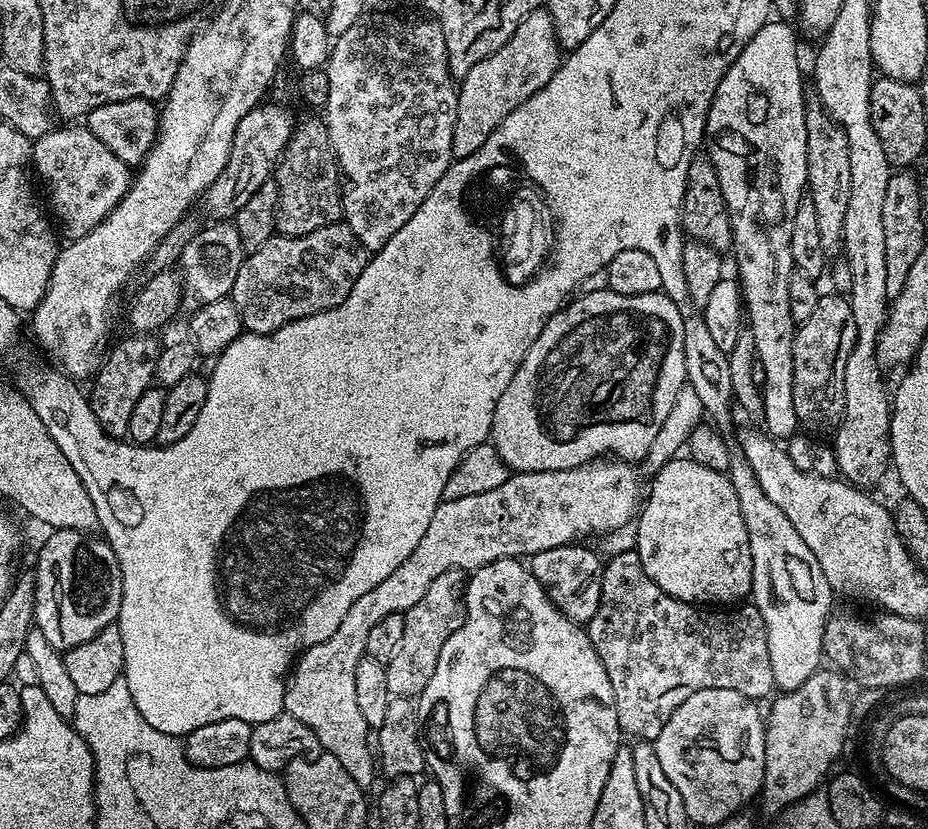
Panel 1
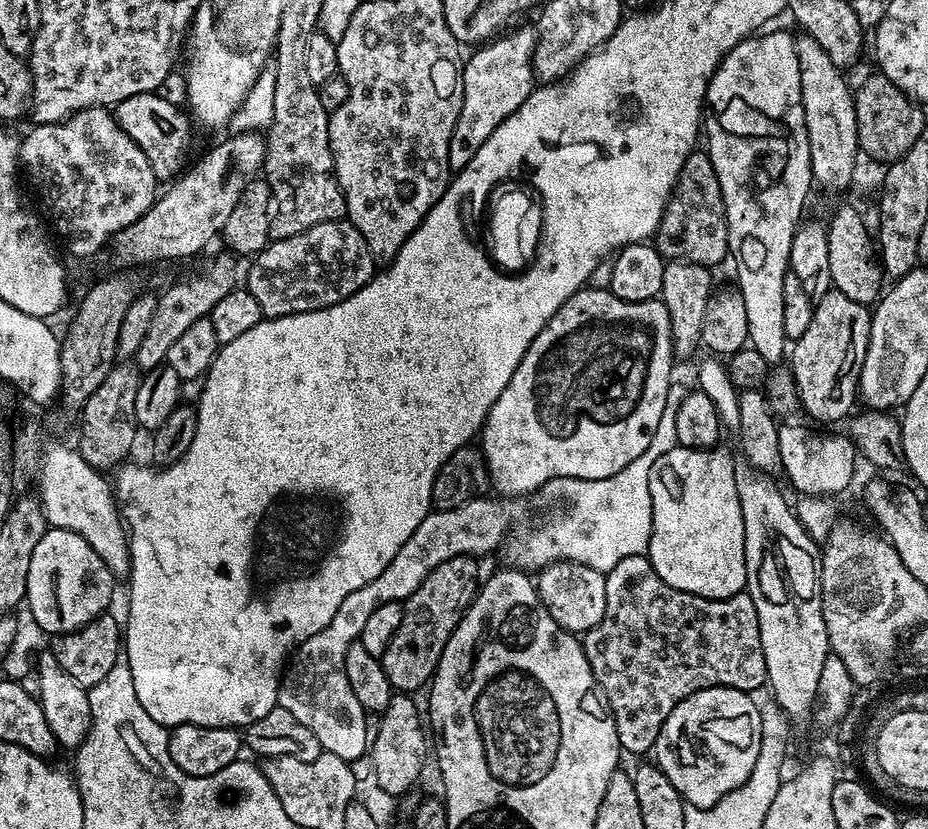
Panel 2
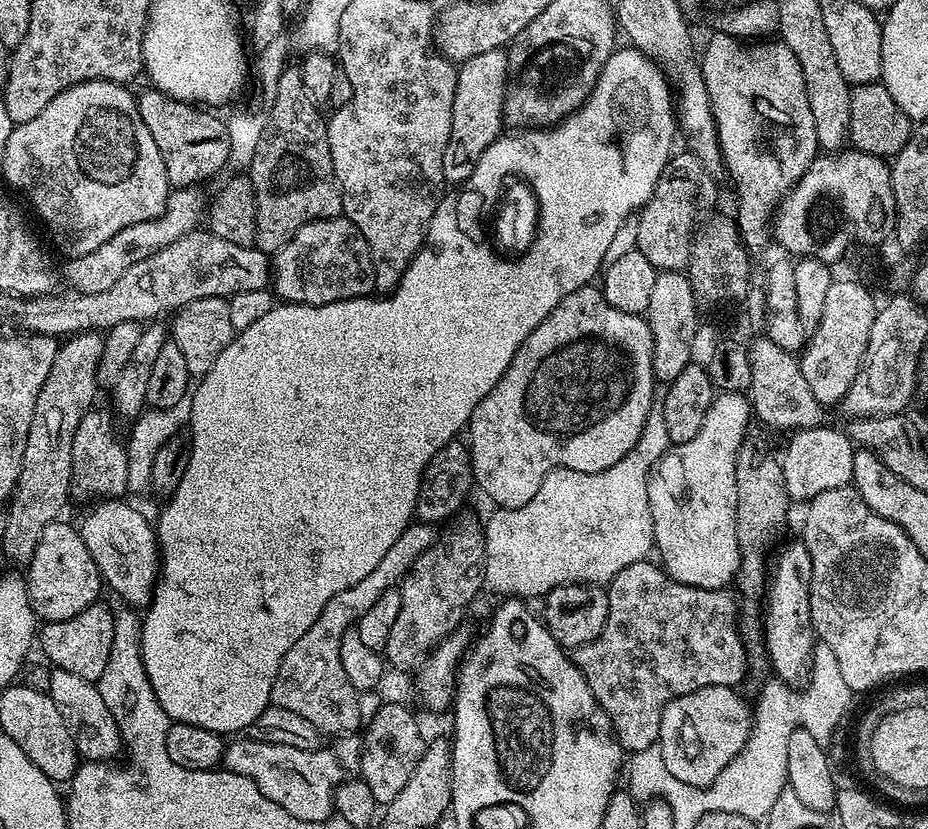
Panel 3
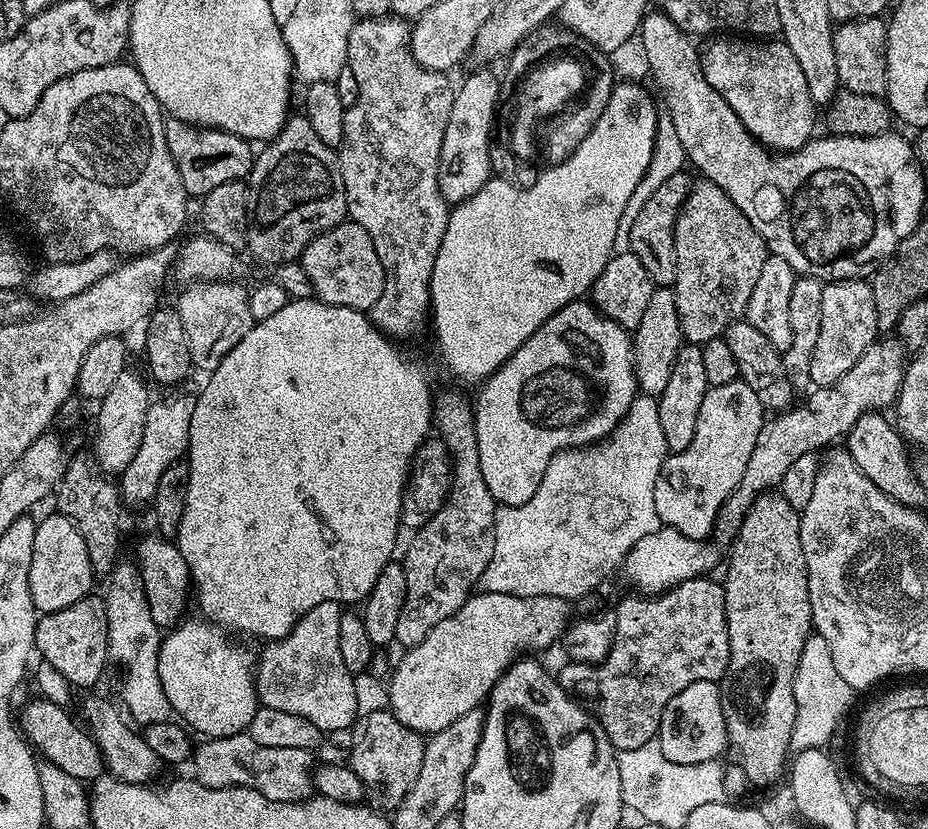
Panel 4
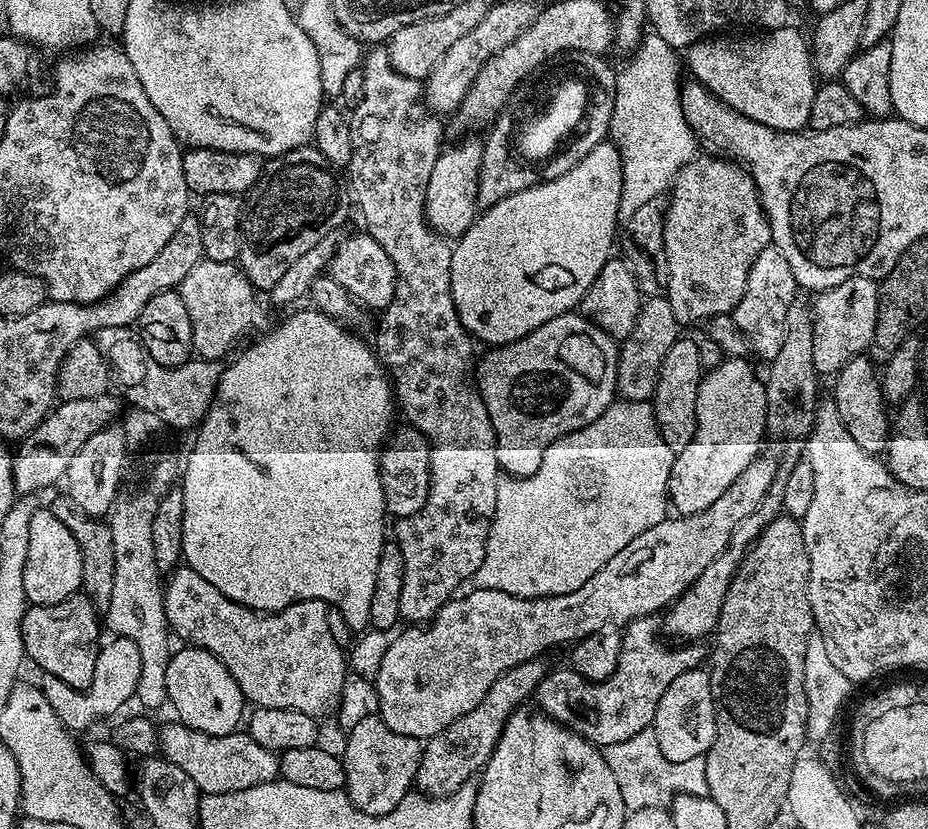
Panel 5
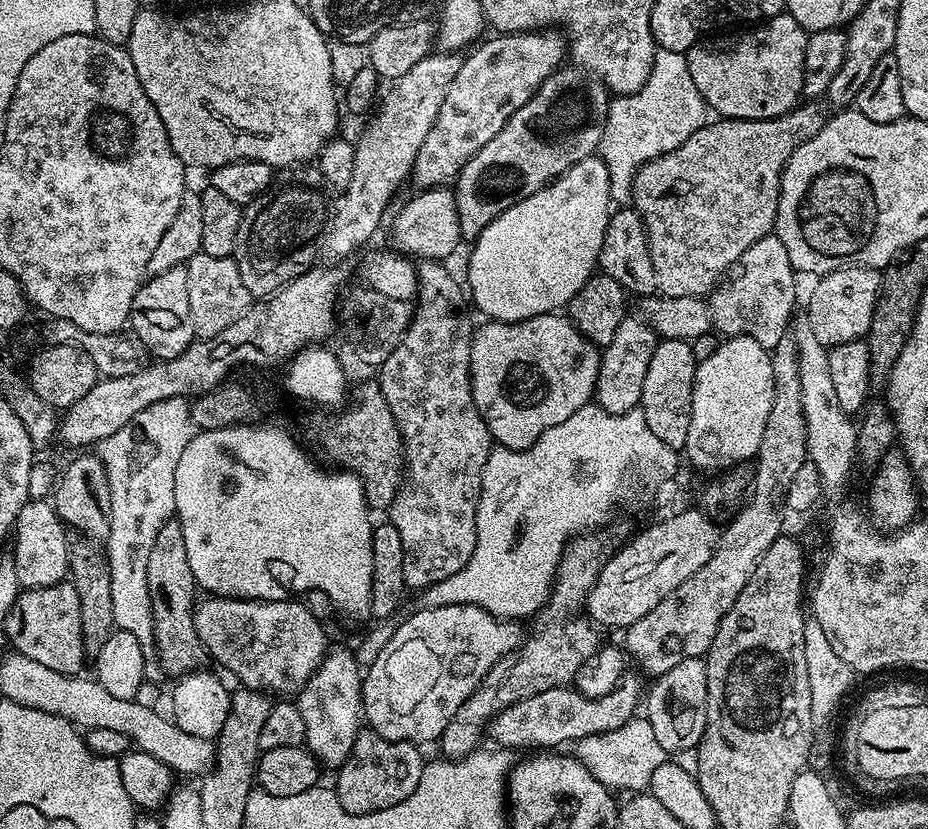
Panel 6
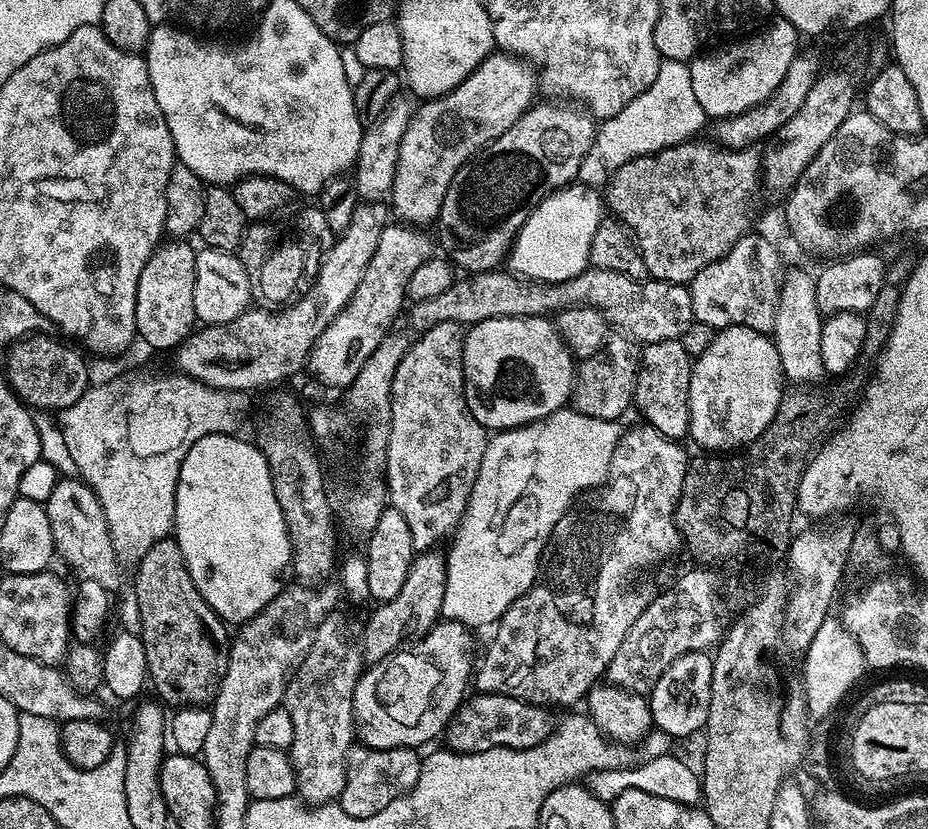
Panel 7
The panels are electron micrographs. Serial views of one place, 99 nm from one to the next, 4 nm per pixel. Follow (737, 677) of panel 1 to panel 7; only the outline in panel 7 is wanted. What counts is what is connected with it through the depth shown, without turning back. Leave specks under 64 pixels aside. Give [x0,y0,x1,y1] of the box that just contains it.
[447,692,554,752]

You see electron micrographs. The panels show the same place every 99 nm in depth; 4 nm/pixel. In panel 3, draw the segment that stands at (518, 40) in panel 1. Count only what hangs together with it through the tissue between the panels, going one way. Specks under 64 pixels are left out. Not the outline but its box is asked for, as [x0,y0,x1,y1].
[442,48,510,185]

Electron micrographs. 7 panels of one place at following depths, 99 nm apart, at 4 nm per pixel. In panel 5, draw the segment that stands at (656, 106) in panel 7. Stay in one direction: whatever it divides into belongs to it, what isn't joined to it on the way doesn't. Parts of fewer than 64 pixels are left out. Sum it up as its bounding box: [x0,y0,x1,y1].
[608,31,698,225]

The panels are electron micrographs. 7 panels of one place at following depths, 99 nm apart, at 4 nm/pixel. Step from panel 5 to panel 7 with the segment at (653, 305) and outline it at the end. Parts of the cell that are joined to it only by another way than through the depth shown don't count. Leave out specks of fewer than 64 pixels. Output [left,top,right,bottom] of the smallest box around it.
[571,335,641,421]

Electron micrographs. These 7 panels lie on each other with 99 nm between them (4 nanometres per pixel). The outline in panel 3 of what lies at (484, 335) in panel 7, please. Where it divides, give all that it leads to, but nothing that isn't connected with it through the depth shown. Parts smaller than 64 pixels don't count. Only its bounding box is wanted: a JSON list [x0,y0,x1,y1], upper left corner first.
[466,286,658,508]

